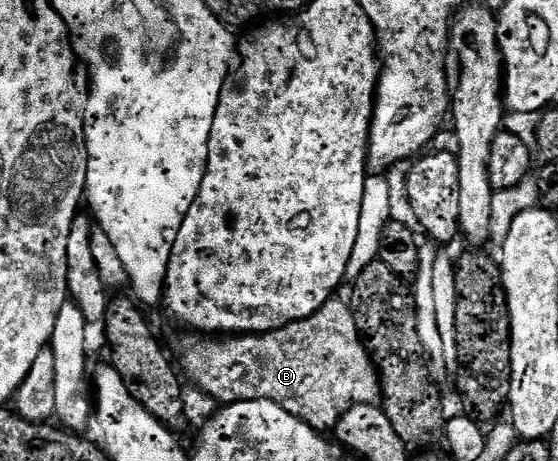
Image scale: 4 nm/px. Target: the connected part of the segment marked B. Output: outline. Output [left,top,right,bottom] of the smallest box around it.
[176,300,381,431]

